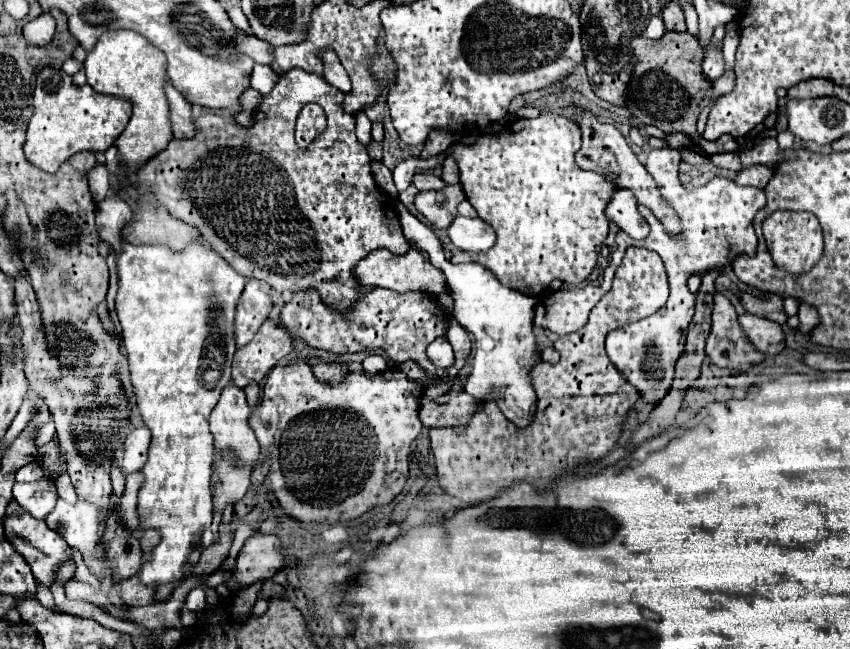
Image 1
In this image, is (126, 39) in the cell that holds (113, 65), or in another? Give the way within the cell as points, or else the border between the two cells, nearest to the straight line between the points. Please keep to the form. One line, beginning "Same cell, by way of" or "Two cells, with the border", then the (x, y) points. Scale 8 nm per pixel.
Same cell, by way of (115, 57)

